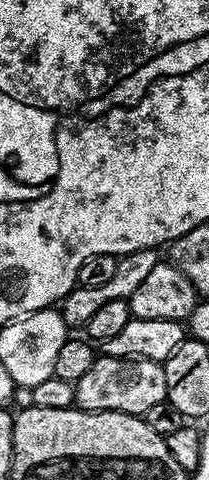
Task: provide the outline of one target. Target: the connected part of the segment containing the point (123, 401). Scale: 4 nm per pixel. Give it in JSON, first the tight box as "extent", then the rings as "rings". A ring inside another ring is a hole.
{"extent":[74,355,167,417],"rings":[[[100,355],[89,366],[83,377],[76,380],[74,407],[83,412],[120,412],[130,416],[146,417],[160,403],[167,399],[165,370],[157,360],[122,360],[116,356]]]}

